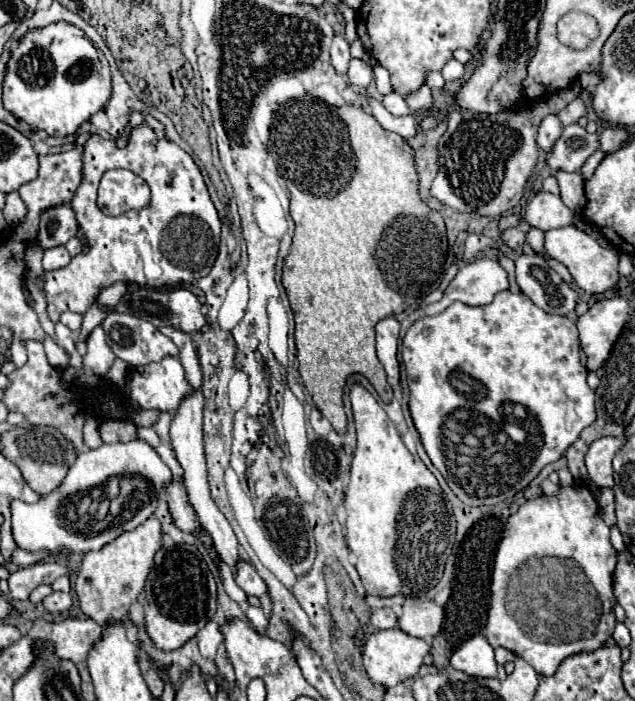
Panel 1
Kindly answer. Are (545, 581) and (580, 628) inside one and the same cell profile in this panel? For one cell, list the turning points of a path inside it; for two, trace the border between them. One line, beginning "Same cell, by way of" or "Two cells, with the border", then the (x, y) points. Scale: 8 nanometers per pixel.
Same cell, by way of (562, 607)

